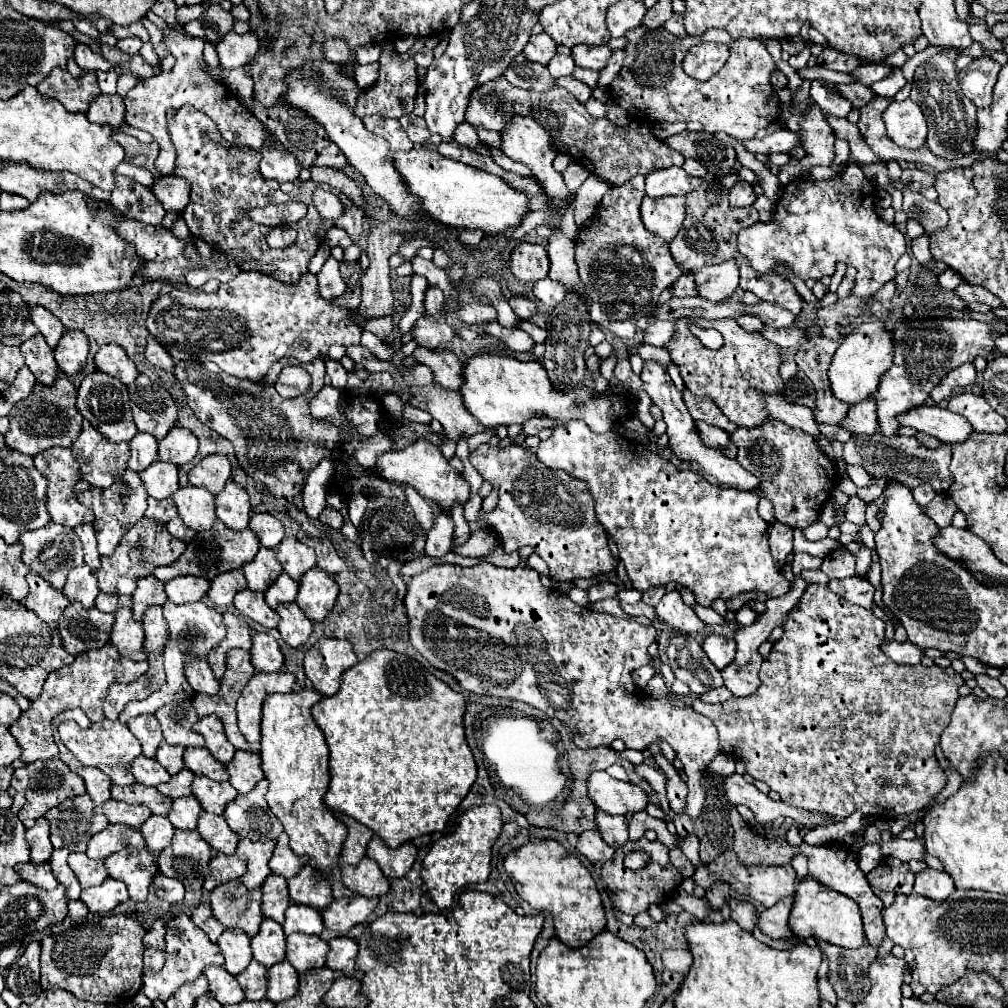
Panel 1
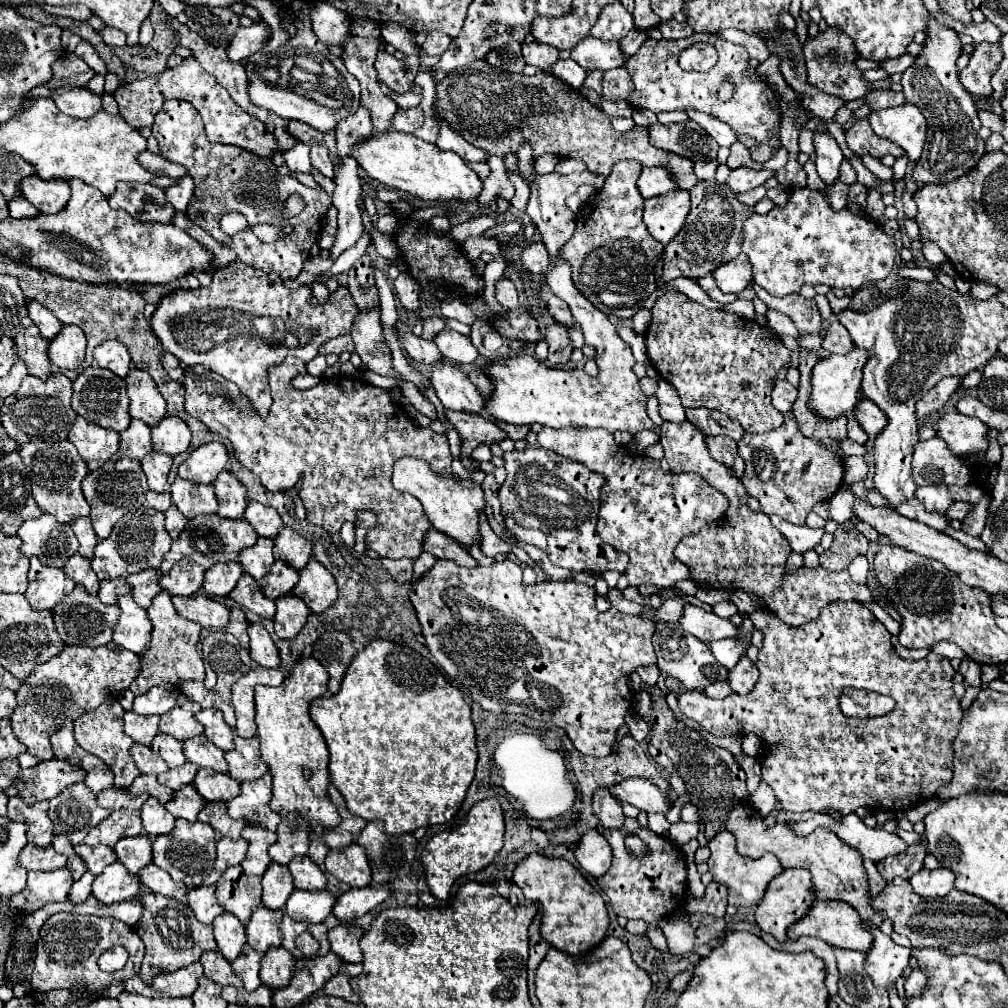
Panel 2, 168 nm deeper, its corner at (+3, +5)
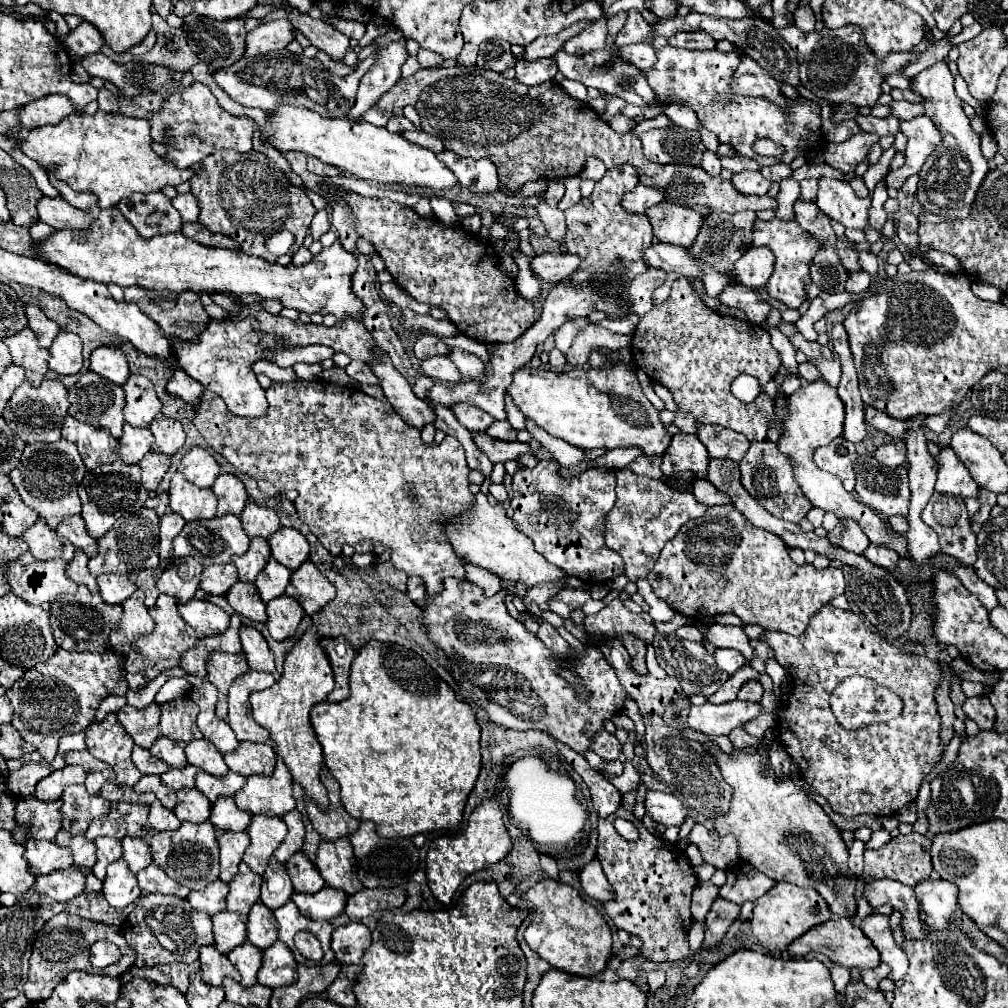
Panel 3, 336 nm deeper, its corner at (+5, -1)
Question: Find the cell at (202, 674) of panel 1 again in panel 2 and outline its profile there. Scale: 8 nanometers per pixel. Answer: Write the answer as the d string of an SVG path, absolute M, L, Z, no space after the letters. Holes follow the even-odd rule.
M168 592L156 594L152 598L152 606L146 612L152 622L152 642L150 642L148 654L142 656L140 674L132 682L130 690L134 694L144 694L152 686L162 684L162 682L180 684L184 680L204 680L204 664L202 664L202 656L198 654L198 648L196 648L202 628L196 626L194 622L180 618L176 614L176 610L172 610L172 602L170 602Z

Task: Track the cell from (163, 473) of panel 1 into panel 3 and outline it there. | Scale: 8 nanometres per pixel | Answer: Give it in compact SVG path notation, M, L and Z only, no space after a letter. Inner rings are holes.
M148 452L140 462L138 462L140 470L142 470L142 484L148 492L154 492L160 484L160 480L164 478L166 470L170 468L170 458L156 454L156 452Z

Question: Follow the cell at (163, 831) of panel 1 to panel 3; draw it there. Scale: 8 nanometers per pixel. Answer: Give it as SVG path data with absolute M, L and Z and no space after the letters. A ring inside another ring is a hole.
M154 800L154 804L150 806L150 826L154 830L158 830L158 832L162 832L162 830L176 830L180 824L182 822L174 816L172 810L164 808L160 804L160 800Z

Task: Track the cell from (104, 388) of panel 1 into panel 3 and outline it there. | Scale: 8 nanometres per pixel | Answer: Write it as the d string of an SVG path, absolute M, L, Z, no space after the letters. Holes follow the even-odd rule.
M84 372L68 390L68 414L78 422L108 428L114 438L122 438L124 426L124 390L122 386L94 374Z

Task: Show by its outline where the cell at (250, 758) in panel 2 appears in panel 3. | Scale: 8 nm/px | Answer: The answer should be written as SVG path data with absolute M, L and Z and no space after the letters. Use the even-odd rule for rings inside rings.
M242 742L234 752L224 754L224 760L230 770L252 776L252 774L270 774L274 772L274 750L266 744Z

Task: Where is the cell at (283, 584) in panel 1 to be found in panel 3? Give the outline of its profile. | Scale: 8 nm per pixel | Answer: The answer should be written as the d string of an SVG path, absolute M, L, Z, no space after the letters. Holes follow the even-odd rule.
M274 558L268 560L268 564L264 566L264 570L256 576L256 588L260 592L260 598L264 602L270 602L278 596L284 594L284 588L288 586L290 582L290 570L284 568L282 564L278 564Z

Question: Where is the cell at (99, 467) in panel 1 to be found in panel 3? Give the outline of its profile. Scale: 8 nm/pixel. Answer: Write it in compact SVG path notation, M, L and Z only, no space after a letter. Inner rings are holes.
M66 416L62 422L62 438L78 446L88 470L112 464L118 458L118 440L106 432L106 428L94 428L74 420L72 416Z

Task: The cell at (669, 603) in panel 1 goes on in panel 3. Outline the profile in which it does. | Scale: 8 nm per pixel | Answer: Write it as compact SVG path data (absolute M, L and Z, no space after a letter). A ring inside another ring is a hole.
M712 624L708 628L708 634L704 636L704 644L712 644L716 648L734 648L742 652L742 656L748 662L754 658L754 648L750 646L750 638L742 628L736 628L736 626Z

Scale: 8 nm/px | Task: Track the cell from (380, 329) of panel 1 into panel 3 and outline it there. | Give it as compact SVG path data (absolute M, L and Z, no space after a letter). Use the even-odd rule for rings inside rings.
M434 356L434 360L424 360L422 362L422 372L430 378L438 378L440 382L446 384L458 384L462 380L462 374L458 368L452 364L448 356Z

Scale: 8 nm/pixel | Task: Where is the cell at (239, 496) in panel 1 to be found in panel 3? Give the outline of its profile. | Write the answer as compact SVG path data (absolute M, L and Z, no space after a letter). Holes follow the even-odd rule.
M220 474L212 486L218 498L218 514L240 514L248 502L248 494L240 478L232 474Z

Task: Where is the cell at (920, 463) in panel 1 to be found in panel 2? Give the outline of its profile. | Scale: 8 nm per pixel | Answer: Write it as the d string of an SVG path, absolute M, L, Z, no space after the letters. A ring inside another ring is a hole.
M938 436L926 442L918 442L914 446L912 476L918 486L930 486L930 484L964 486L974 478L972 470L964 466L960 458L952 454L952 450L948 450L948 444Z

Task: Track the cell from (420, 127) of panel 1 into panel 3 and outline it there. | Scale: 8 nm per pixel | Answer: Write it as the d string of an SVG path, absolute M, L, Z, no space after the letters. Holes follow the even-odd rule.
M392 116L390 120L388 120L388 124L386 124L386 130L388 132L394 132L394 134L402 134L402 132L406 132L406 130L414 130L414 124L408 120L408 118L398 118L398 116Z

